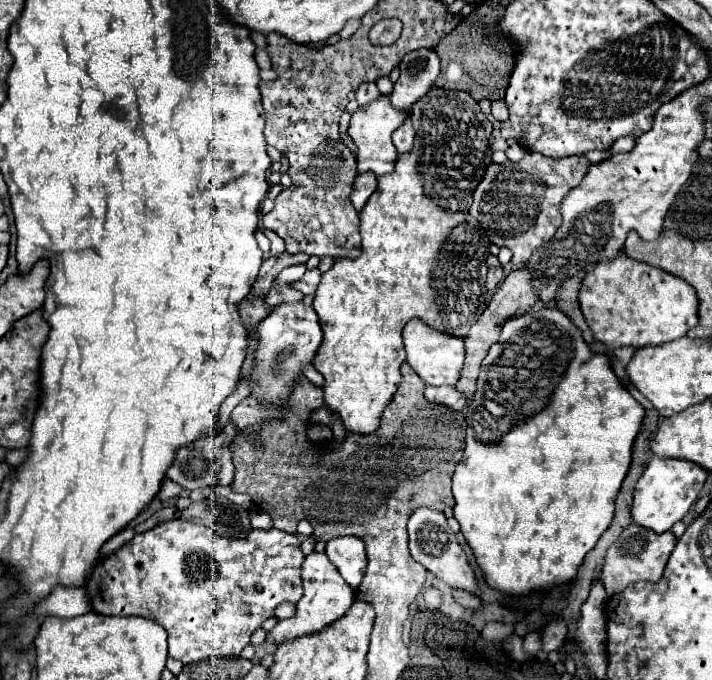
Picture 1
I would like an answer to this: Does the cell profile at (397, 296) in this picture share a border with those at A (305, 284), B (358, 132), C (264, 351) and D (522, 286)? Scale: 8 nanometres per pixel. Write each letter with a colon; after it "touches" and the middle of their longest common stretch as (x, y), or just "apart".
A: touches (318, 284)
B: touches (394, 168)
C: touches (320, 329)
D: touches (477, 319)

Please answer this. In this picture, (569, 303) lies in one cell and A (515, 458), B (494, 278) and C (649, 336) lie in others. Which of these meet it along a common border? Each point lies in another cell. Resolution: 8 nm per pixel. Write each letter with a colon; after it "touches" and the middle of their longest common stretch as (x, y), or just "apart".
A: touches (572, 323)
B: apart
C: touches (580, 307)

